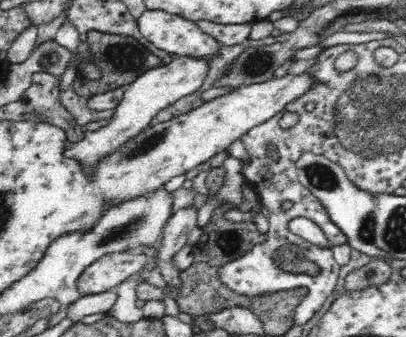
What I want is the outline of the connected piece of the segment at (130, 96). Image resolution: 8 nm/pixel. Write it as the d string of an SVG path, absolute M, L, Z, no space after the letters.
M183 56L178 57L172 64L161 64L159 67L147 70L123 88L122 98L113 108L114 114L106 126L94 131L85 131L84 138L66 150L68 159L76 161L88 183L98 181L97 177L103 164L128 149L136 140L140 140L139 137L152 128L150 124L159 112L176 104L184 96L196 93L203 85L207 70L208 62Z

